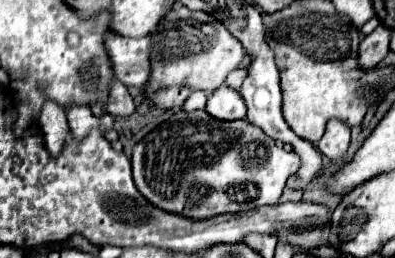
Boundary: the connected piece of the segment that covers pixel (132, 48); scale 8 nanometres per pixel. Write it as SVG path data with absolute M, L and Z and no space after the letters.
M117 33L105 35L105 47L109 61L113 63L113 73L125 85L145 87L149 81L149 37L133 39L121 37Z

